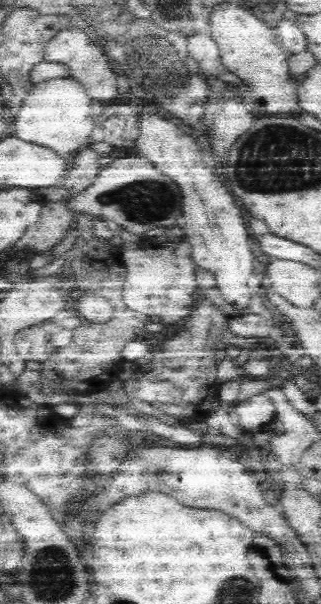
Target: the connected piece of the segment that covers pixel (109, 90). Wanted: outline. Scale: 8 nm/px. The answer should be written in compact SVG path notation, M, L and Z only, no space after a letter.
M74 27L60 30L60 33L46 44L44 59L50 63L66 66L66 73L70 73L68 77L80 81L94 103L100 103L104 107L118 97L117 73L110 67L102 50L84 32Z

